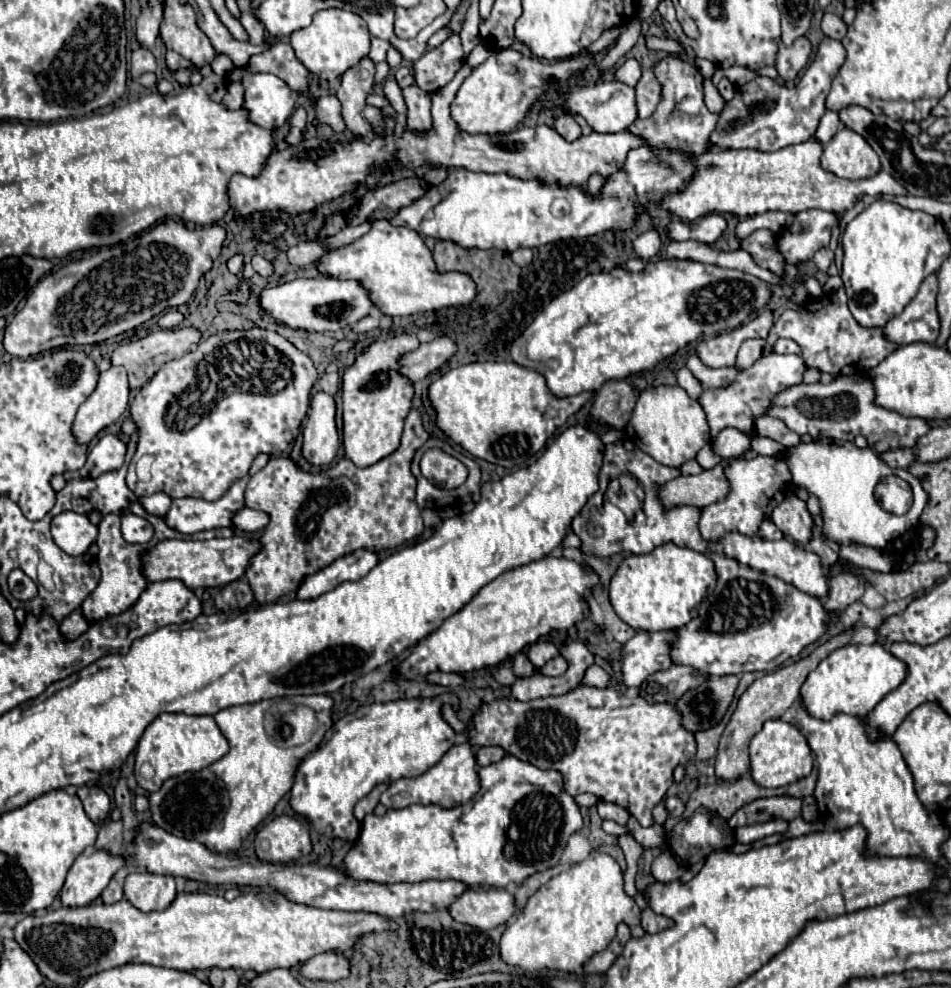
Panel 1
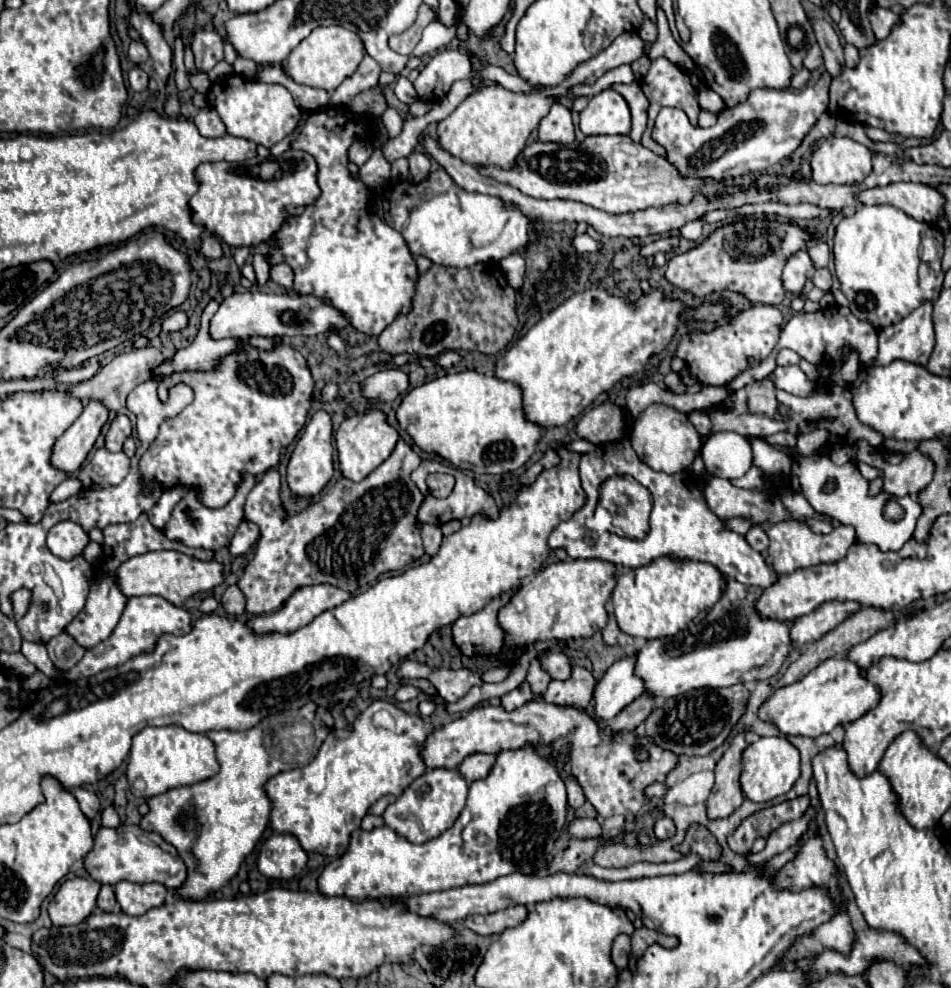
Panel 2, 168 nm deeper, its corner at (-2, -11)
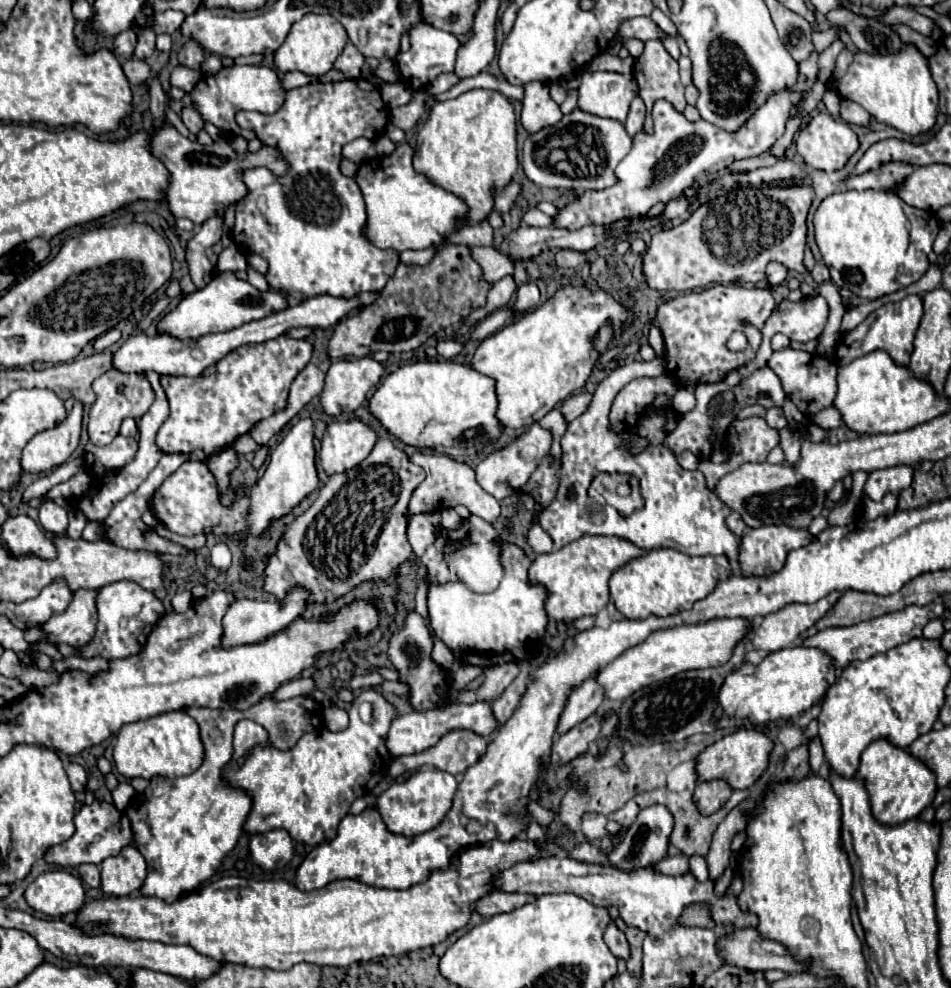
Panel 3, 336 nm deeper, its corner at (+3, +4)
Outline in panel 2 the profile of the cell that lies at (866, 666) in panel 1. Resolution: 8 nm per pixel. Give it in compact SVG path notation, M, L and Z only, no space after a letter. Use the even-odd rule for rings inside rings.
M829 658L815 670L811 670L803 680L775 690L767 702L761 706L759 716L763 720L775 722L781 734L787 736L809 736L817 738L829 734L835 726L851 724L873 710L881 700L881 688L865 678L865 672L849 658Z

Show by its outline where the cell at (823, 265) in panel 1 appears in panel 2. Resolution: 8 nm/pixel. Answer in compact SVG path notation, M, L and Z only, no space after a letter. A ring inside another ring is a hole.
M817 268L813 274L813 284L821 290L829 290L831 288L831 272L827 268Z

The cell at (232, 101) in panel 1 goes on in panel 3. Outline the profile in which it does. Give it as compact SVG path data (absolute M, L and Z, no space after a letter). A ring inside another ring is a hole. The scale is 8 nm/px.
M190 105L190 107L186 107L186 109L182 111L182 121L184 121L184 125L188 127L188 131L190 131L192 135L196 135L196 133L204 127L204 119L202 119L200 113L194 109L194 105Z

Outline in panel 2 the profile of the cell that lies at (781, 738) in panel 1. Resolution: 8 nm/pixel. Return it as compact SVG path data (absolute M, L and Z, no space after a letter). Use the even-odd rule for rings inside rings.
M757 738L743 752L743 772L741 786L743 794L753 802L769 802L775 796L787 794L801 776L801 758L799 750L785 738Z

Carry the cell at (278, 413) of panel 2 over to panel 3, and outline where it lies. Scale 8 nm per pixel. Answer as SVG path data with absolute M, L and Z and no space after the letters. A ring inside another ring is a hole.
M280 335L272 341L234 349L198 377L162 377L160 381L170 401L170 417L158 431L158 447L164 453L192 453L194 449L202 449L206 455L218 453L220 449L228 447L236 437L248 433L258 421L270 417L274 411L286 405L290 383L294 381L298 371L302 371L308 365L310 357L312 345L306 339L290 339Z

